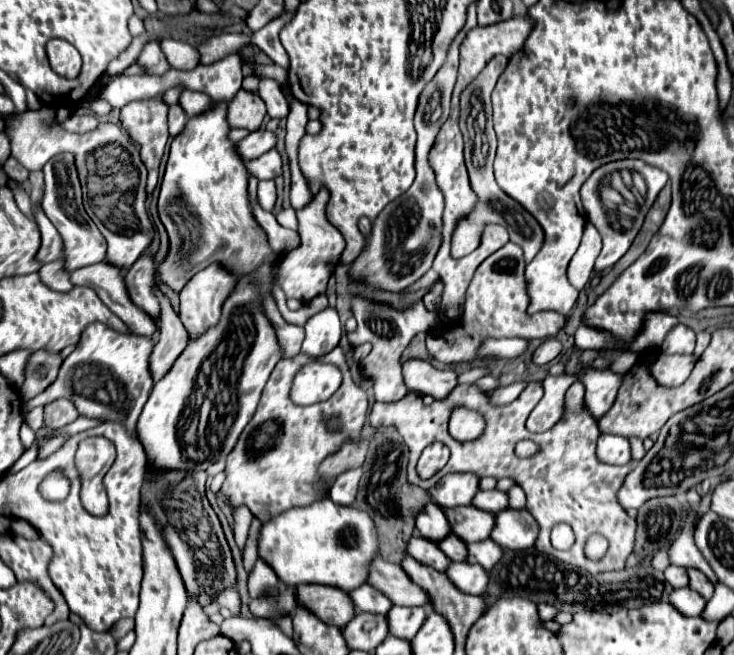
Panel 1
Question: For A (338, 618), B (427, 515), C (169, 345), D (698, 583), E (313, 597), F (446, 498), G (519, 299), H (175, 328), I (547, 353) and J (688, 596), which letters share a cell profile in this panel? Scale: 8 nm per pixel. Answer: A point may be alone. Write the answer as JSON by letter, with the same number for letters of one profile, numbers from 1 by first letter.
{"A":1,"B":2,"C":3,"D":4,"E":1,"F":5,"G":6,"H":3,"I":7,"J":8}

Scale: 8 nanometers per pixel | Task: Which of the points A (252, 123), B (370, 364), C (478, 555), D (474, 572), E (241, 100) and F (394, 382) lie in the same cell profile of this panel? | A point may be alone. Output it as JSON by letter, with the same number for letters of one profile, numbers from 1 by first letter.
{"A":1,"B":2,"C":3,"D":4,"E":1,"F":2}

